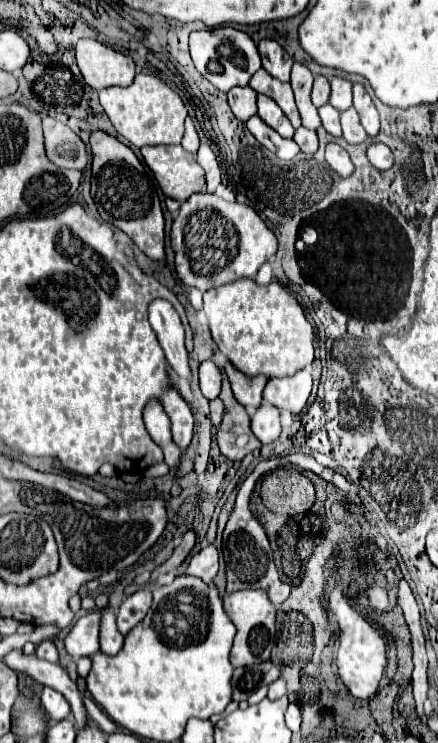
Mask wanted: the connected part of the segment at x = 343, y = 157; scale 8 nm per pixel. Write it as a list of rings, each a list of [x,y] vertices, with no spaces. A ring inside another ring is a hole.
[[[335,142],[327,144],[325,160],[341,178],[347,178],[353,174],[353,162],[351,162],[349,154],[345,152],[345,148],[341,148],[339,144],[335,144]]]

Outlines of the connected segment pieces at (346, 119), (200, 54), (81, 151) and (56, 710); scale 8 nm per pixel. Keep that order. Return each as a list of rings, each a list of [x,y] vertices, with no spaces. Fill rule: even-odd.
[[[355,108],[347,110],[341,114],[341,124],[343,124],[343,138],[349,144],[361,144],[367,140],[367,134],[359,122],[359,116],[355,112]]]
[[[221,26],[213,30],[201,30],[193,32],[189,36],[189,48],[195,68],[219,90],[227,92],[233,86],[245,86],[249,84],[251,76],[261,68],[261,56],[257,52],[257,44],[241,30],[235,30],[231,26]]]
[[[45,116],[43,136],[45,136],[47,158],[53,164],[57,164],[59,168],[73,168],[73,170],[83,170],[87,166],[89,156],[85,144],[71,128],[53,120],[51,116]]]
[[[45,688],[43,694],[41,694],[41,702],[43,702],[43,708],[47,712],[49,718],[53,718],[53,722],[59,722],[63,718],[69,718],[71,710],[69,710],[69,704],[65,702],[65,698],[61,694],[57,694],[55,690],[49,690]]]

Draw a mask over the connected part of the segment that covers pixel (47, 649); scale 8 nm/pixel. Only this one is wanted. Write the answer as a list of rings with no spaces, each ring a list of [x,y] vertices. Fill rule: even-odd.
[[[43,640],[39,646],[37,646],[37,658],[41,658],[41,660],[47,660],[47,662],[57,662],[57,648],[55,648],[55,644],[51,642],[51,640]]]

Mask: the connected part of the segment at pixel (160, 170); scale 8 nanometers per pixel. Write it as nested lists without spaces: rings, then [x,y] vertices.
[[[147,146],[141,148],[145,164],[155,174],[165,196],[183,202],[205,188],[205,172],[193,154],[181,146]]]

